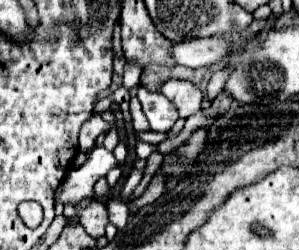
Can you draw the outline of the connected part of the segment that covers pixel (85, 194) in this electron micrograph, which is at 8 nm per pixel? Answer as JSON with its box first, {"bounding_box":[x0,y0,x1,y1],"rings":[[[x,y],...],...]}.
{"bounding_box":[54,146,116,204],"rings":[[[96,146],[90,152],[90,158],[80,166],[80,168],[72,168],[68,172],[68,176],[60,182],[60,186],[54,192],[54,202],[56,204],[80,204],[82,200],[90,198],[90,200],[98,200],[104,202],[104,194],[96,194],[94,184],[98,178],[106,176],[108,170],[112,170],[116,166],[116,158],[112,154],[108,154],[108,150],[104,146]]]}

